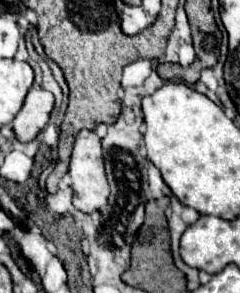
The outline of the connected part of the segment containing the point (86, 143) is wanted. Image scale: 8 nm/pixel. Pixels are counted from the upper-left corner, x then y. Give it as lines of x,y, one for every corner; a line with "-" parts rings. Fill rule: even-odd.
83,129
73,147
71,165
73,205
83,213
99,211
109,201
109,183
105,175
105,161
101,151
101,139
95,131

